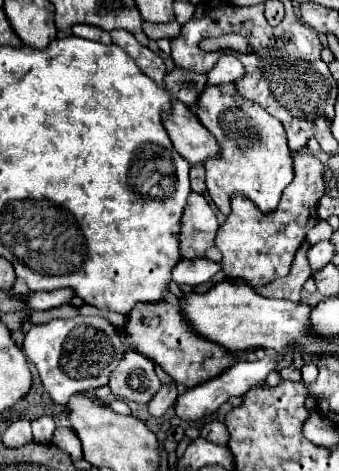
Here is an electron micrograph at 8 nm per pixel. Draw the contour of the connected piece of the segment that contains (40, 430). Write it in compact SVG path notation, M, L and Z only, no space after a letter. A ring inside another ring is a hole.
M37 418L31 420L33 440L39 444L49 444L56 429L53 418Z

